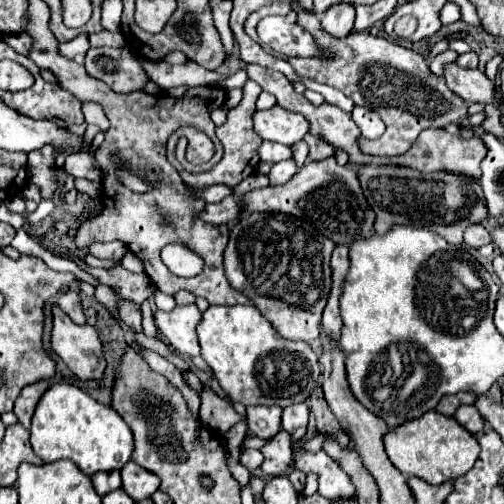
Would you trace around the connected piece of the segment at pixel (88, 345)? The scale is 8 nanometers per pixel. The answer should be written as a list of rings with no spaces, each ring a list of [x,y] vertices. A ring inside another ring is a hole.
[[[57,304],[53,312],[51,350],[67,364],[67,368],[81,380],[101,378],[105,370],[105,358],[97,330],[89,324],[75,324]]]

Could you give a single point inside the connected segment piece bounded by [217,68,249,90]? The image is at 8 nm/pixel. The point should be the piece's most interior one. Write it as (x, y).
(239, 78)

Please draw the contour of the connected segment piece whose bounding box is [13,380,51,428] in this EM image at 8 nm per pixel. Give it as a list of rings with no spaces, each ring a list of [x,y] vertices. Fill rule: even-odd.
[[[39,380],[39,382],[35,382],[35,384],[29,384],[29,386],[23,388],[21,396],[15,400],[13,412],[17,414],[19,422],[21,422],[25,428],[29,428],[33,410],[35,410],[35,406],[37,406],[39,398],[43,396],[43,392],[45,392],[49,386],[51,386],[51,384],[49,384],[47,380]]]

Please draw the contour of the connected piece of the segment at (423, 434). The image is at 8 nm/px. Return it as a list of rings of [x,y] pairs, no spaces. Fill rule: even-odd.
[[[429,410],[421,418],[407,420],[405,424],[401,424],[397,428],[389,428],[387,434],[383,436],[383,442],[385,442],[387,456],[395,464],[395,468],[399,468],[407,476],[423,478],[429,484],[443,484],[445,480],[453,480],[453,478],[459,478],[459,476],[467,474],[467,470],[473,468],[473,464],[479,456],[479,442],[475,440],[475,436],[469,434],[455,418],[445,418],[437,410]]]

